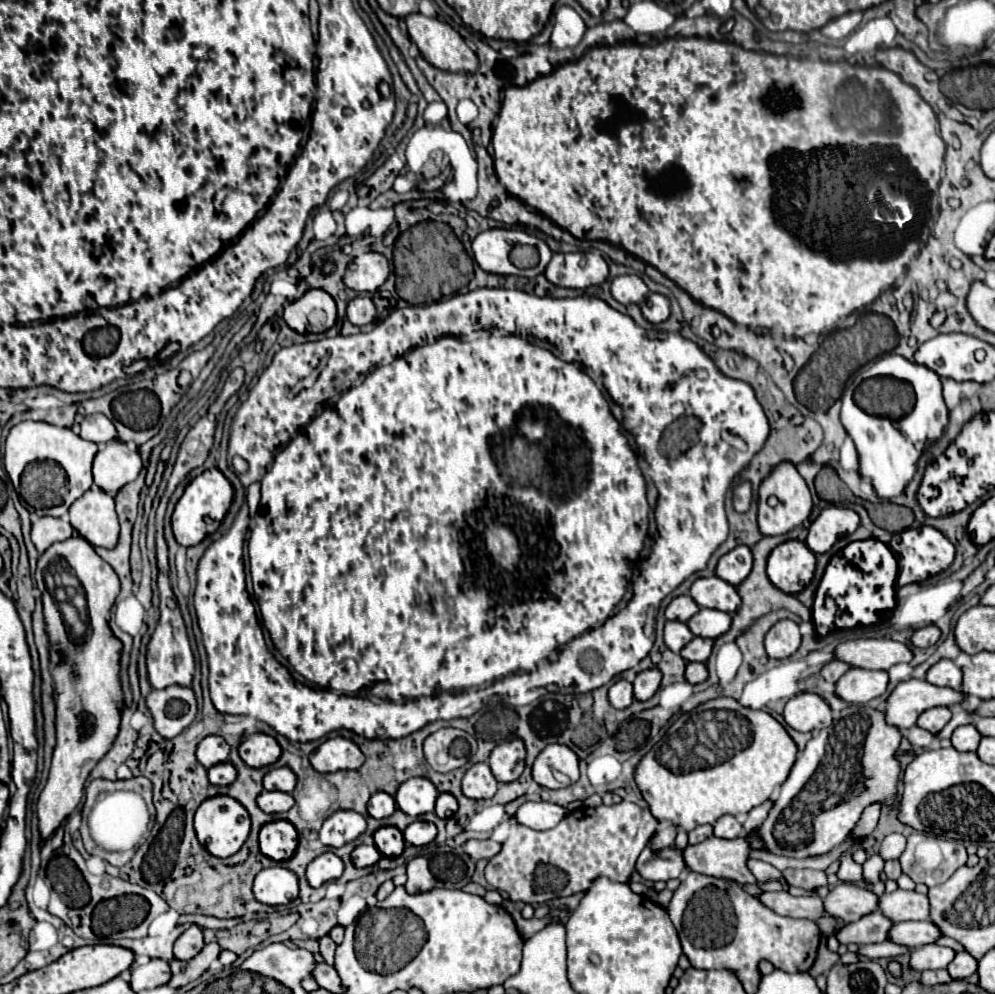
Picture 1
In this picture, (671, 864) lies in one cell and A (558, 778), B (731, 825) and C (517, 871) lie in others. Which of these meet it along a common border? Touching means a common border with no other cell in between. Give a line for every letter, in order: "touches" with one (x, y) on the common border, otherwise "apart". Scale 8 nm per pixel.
A: apart
B: apart
C: touches (639, 855)

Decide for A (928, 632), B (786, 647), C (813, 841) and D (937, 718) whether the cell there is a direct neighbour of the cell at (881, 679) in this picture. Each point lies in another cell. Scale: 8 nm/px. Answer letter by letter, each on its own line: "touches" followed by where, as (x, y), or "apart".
A: apart
B: apart
C: touches (856, 703)
D: apart

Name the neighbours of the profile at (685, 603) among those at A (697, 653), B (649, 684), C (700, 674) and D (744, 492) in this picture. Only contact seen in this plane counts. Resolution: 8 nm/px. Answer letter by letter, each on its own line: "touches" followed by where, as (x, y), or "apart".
A: apart
B: apart
C: apart
D: apart

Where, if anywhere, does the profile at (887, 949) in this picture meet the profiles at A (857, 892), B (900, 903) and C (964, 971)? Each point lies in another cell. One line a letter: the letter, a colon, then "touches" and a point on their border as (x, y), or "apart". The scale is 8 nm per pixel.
A: apart
B: apart
C: apart

